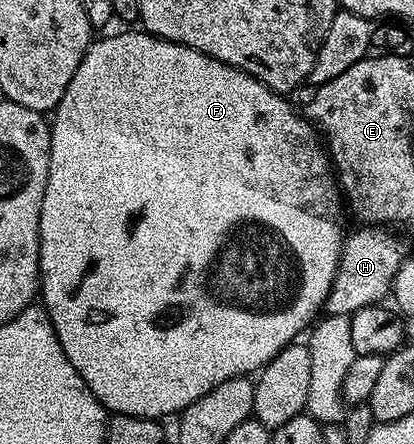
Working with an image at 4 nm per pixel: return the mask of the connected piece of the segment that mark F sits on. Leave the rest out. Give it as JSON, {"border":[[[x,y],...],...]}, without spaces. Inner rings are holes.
{"border":[[[136,28],[125,29],[128,30],[125,34],[112,34],[109,38],[97,37],[93,41],[92,45],[88,47],[88,51],[82,56],[62,100],[56,105],[55,111],[51,115],[52,135],[48,149],[48,179],[40,209],[39,293],[42,295],[42,305],[48,311],[54,332],[62,344],[62,352],[66,352],[70,364],[74,364],[78,376],[82,376],[82,380],[86,380],[90,392],[94,392],[94,396],[103,404],[105,411],[112,414],[164,420],[167,414],[179,415],[180,411],[185,410],[191,402],[206,396],[206,392],[210,392],[215,386],[222,384],[222,380],[243,378],[259,371],[271,358],[278,356],[278,352],[282,352],[282,348],[293,345],[299,339],[296,337],[304,329],[305,333],[317,321],[318,315],[324,310],[324,301],[328,298],[332,280],[336,275],[340,249],[344,246],[345,235],[340,234],[340,222],[336,219],[340,214],[340,204],[342,206],[342,194],[338,189],[337,179],[330,173],[330,159],[317,131],[302,113],[294,109],[294,106],[294,111],[292,111],[292,106],[288,103],[289,99],[285,95],[276,93],[275,90],[262,84],[254,76],[250,76],[222,60],[214,60],[189,46],[183,46],[177,42],[167,42],[164,38],[155,38],[153,34],[132,29]]]}

